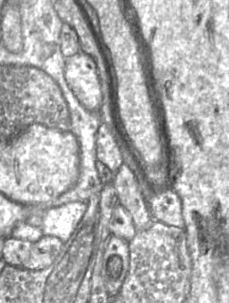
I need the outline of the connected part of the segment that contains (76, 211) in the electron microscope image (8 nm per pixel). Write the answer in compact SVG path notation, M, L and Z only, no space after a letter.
M75 201L45 209L41 229L44 235L55 236L64 244L73 234L87 209L87 202Z

